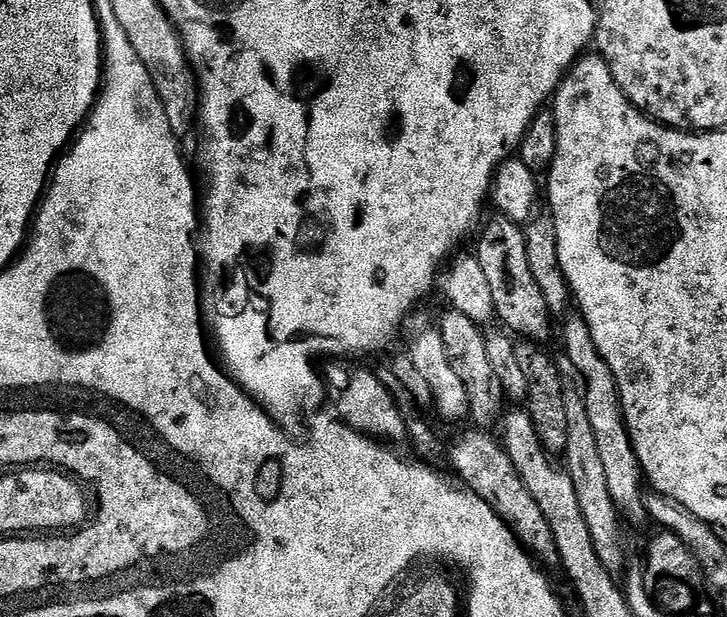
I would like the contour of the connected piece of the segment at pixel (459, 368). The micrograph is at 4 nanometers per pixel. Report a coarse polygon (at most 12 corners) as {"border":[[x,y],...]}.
{"border":[[463,312],[438,327],[466,387],[471,423],[493,429],[506,397],[487,335]]}

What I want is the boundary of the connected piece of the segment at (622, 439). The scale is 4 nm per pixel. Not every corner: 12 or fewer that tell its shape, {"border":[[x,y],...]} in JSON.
{"border":[[583,315],[563,321],[563,355],[585,379],[586,413],[610,498],[649,519],[646,477],[618,382]]}

